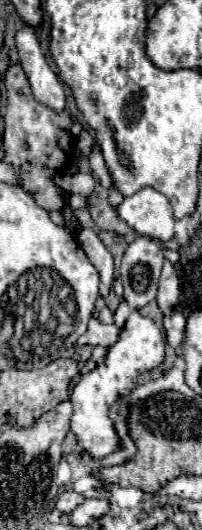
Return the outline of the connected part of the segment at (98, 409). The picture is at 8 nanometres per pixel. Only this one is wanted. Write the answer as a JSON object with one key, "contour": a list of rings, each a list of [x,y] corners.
{"contour":[[[132,311],[120,333],[118,343],[110,347],[102,367],[96,367],[94,371],[86,373],[72,391],[74,415],[70,429],[76,433],[78,443],[86,455],[90,455],[92,459],[102,459],[118,449],[118,437],[110,425],[108,409],[118,395],[126,395],[136,387],[134,381],[142,371],[158,367],[162,359],[164,359],[164,339],[160,329],[154,325],[152,319],[142,317],[138,311]]]}

